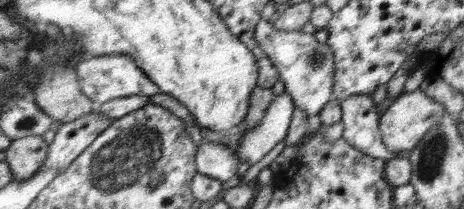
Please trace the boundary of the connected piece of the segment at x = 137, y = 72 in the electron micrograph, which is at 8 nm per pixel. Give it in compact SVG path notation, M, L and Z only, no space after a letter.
M118 53L102 56L88 55L80 63L73 64L80 75L80 88L84 91L86 97L93 98L99 105L121 97L133 95L152 96L161 92L158 89L158 84L150 81L144 70L128 55L118 55Z

